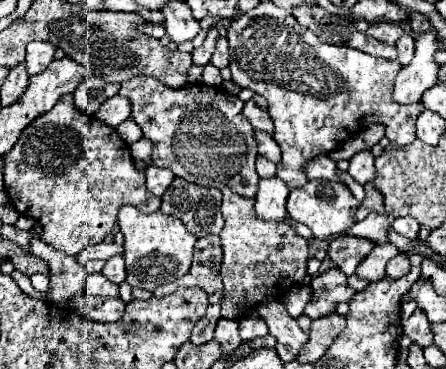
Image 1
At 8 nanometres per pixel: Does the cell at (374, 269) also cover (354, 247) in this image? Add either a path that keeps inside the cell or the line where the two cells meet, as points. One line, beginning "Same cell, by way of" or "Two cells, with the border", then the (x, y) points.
Two cells, with the border (356, 273), (360, 262), (365, 260), (372, 251), (372, 248), (377, 245)

